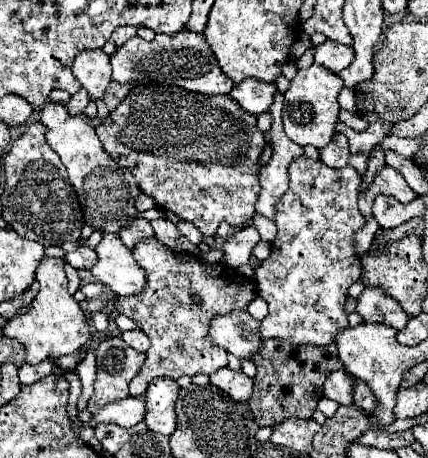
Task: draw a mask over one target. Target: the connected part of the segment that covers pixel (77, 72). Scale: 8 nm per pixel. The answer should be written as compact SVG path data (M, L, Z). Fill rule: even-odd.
M84 50L76 56L72 74L82 84L82 88L88 90L90 98L98 100L104 96L104 90L112 80L110 56L104 50Z

